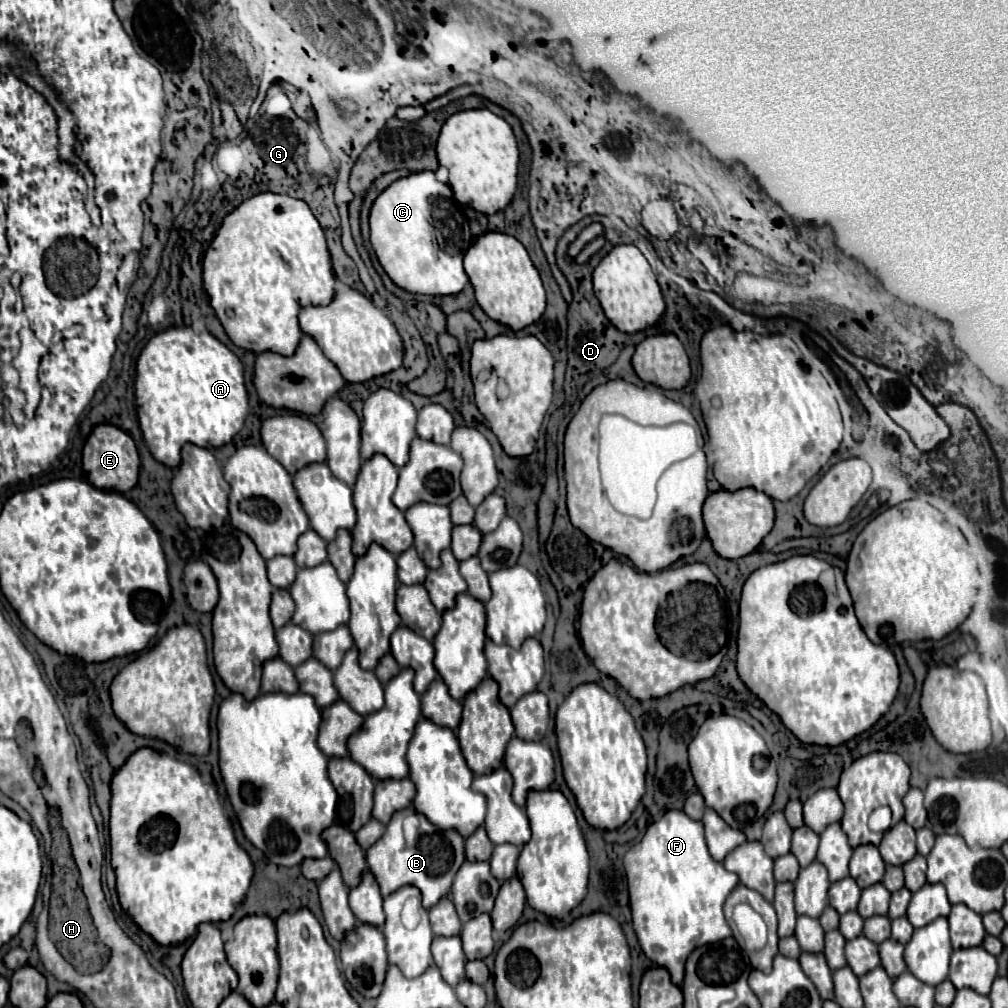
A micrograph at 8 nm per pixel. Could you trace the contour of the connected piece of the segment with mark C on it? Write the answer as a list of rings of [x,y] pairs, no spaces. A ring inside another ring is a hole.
[[[419,171],[407,177],[393,181],[373,203],[369,225],[371,225],[371,243],[377,253],[379,263],[385,273],[405,291],[425,293],[425,295],[455,295],[467,283],[467,273],[463,271],[463,257],[473,243],[473,235],[469,229],[469,219],[463,215],[457,221],[455,215],[455,197],[449,185],[439,183],[433,171]],[[435,201],[443,201],[443,217],[435,219],[433,209],[437,209]],[[443,227],[449,229],[439,229]],[[441,237],[451,237],[453,243],[439,243]],[[453,249],[453,251],[445,251]],[[453,253],[453,257],[449,255]]]

